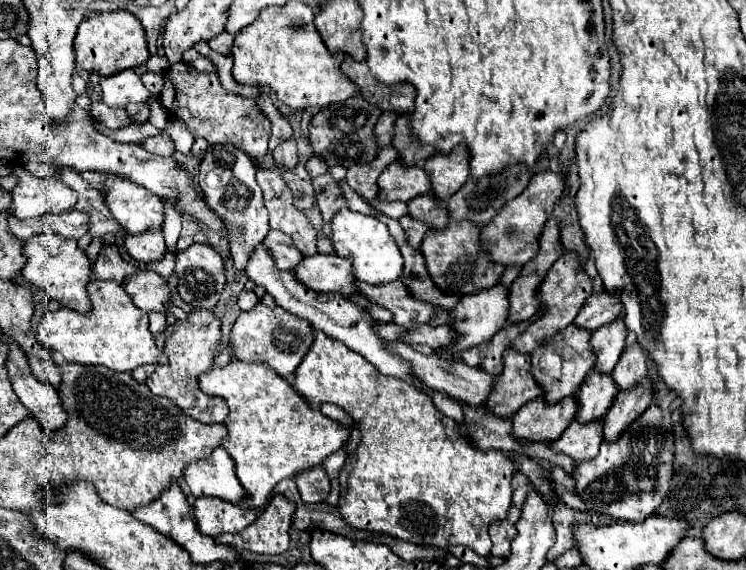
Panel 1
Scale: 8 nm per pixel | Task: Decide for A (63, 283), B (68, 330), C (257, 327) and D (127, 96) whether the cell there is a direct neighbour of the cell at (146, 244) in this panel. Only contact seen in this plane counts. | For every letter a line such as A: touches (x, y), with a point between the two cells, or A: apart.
A: apart
B: apart
C: apart
D: apart

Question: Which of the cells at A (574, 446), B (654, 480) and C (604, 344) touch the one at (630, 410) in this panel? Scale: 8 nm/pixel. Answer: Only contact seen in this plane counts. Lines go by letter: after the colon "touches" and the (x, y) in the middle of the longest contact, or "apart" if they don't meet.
A: touches (600, 431)
B: touches (629, 425)
C: apart

